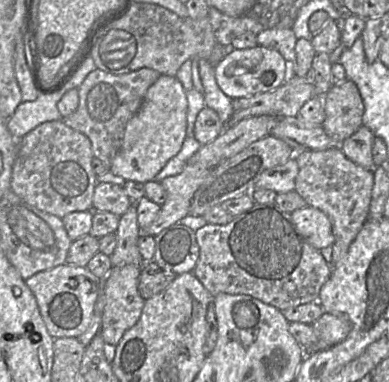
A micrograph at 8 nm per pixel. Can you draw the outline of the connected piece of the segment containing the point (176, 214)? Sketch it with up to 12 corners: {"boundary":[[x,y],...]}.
{"boundary":[[186,164],[162,179],[166,192],[156,220],[156,236],[187,216],[210,170]]}

